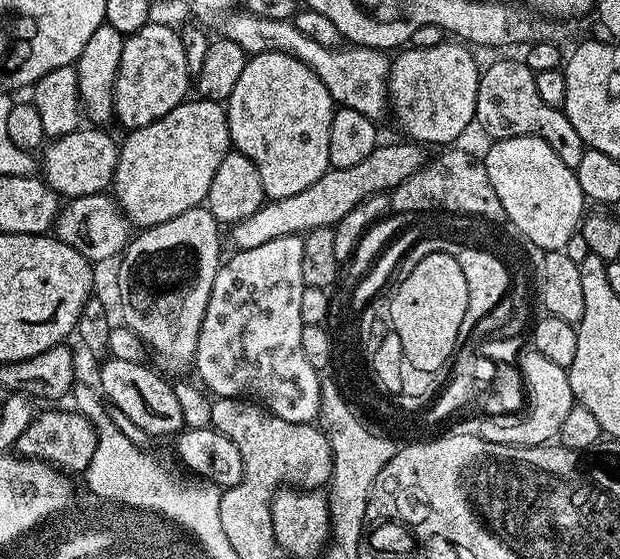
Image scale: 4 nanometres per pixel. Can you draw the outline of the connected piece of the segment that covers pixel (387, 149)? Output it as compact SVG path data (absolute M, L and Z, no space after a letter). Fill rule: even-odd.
M401 141L405 143L382 142L359 165L350 167L334 167L323 173L315 185L307 185L303 193L295 193L295 197L279 197L261 204L261 208L251 217L232 224L227 231L227 239L234 243L237 251L255 249L258 245L267 245L275 237L301 235L311 229L320 227L336 227L351 209L355 209L367 197L392 192L411 173L418 171L427 162L426 148L420 143Z

